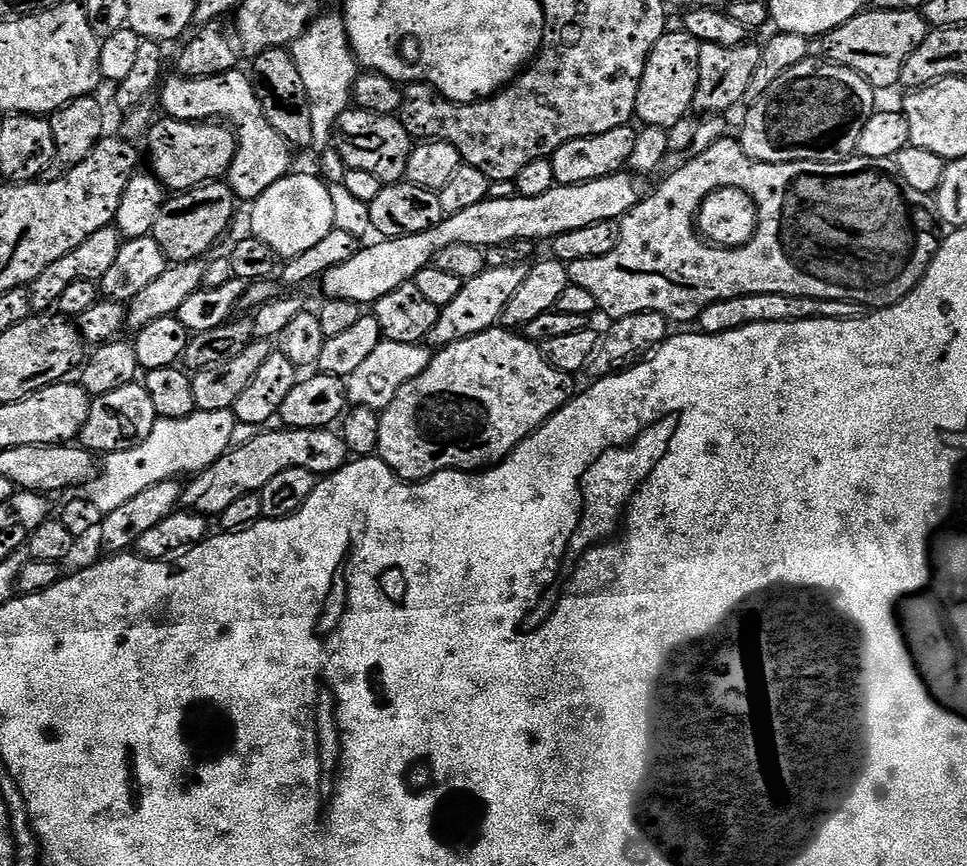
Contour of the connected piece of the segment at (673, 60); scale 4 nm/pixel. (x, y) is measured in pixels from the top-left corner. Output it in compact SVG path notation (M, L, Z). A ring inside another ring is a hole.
M683 30L665 31L662 38L658 38L656 45L650 50L648 61L644 67L644 73L638 86L638 98L636 99L637 121L641 125L650 128L675 129L675 124L680 124L684 120L684 115L692 112L694 102L694 90L698 90L698 54L700 53L701 42Z

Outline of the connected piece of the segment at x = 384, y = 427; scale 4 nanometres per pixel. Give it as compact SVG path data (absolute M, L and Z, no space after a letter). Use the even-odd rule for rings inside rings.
M497 326L486 330L482 334L474 334L470 338L456 340L454 343L439 349L433 355L430 366L426 366L426 370L422 374L418 374L418 378L406 382L406 386L402 386L402 390L398 390L398 394L394 394L394 402L390 402L390 406L386 406L384 411L380 413L378 446L376 447L379 459L384 460L386 466L390 466L390 470L396 473L399 479L409 482L428 480L439 472L487 470L508 457L523 440L528 439L536 429L541 428L559 408L565 408L571 402L573 396L577 395L578 392L578 387L576 388L576 384L572 380L575 380L573 373L563 372L554 366L550 366L550 362L544 356L543 347L527 340L519 331Z

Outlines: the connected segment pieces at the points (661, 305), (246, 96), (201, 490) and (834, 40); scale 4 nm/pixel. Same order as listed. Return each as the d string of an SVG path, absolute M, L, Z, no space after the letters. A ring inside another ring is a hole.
M725 138L714 142L706 150L695 153L691 157L693 160L685 162L681 168L676 168L656 189L653 190L652 196L645 195L638 203L630 209L627 214L620 217L618 223L620 226L620 237L618 238L618 246L614 246L614 250L610 250L610 254L602 254L602 258L590 258L589 260L573 260L568 264L568 282L574 286L582 286L582 290L590 290L590 294L594 294L594 302L597 309L602 313L605 312L608 318L612 320L621 320L626 318L630 314L642 314L643 312L653 312L654 314L662 314L668 317L669 321L675 322L676 320L680 324L684 324L687 320L692 322L699 321L702 310L707 304L713 304L714 302L722 302L726 298L742 298L746 294L790 294L791 296L805 296L806 298L814 298L815 300L844 300L845 302L854 302L855 304L865 304L870 310L878 308L885 308L888 304L898 302L908 291L911 290L915 284L924 277L924 271L928 269L928 263L931 262L936 256L936 250L938 247L938 235L936 236L936 228L938 229L938 220L934 215L933 209L930 207L930 200L927 195L918 190L914 190L910 186L906 186L903 180L896 175L895 171L891 167L886 166L883 160L871 160L865 156L859 154L853 154L847 158L832 158L825 162L823 159L818 162L786 162L785 164L757 164L750 157L745 154L740 145L739 139ZM720 188L737 188L740 191L744 191L756 204L756 229L753 232L753 236L749 238L744 245L739 245L736 248L723 248L717 247L715 244L709 243L705 240L697 231L697 216L699 214L700 207L703 204L703 200L710 194L714 194Z
M233 70L217 76L189 76L172 74L159 85L158 97L164 107L163 115L174 120L193 122L223 122L236 133L236 153L228 167L226 183L236 195L237 201L256 200L274 182L289 175L293 149L276 130L266 122L262 106L258 102L252 81L247 71Z
M285 428L277 431L263 430L256 438L245 445L229 448L210 467L195 473L183 485L180 504L187 511L200 516L218 518L226 506L230 506L242 494L255 492L259 494L270 482L270 478L282 474L282 470L301 468L310 470L316 477L323 478L343 468L350 459L346 442L339 431L332 428Z
M865 10L859 12L850 22L838 26L822 37L823 59L846 70L854 70L873 89L896 88L900 82L902 66L922 42L926 42L930 25L916 10Z

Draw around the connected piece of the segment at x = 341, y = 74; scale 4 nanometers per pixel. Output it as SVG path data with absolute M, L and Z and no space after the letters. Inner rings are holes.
M317 15L298 39L290 46L294 66L298 66L298 75L306 86L306 98L310 102L310 130L312 131L312 143L318 149L328 148L332 143L332 127L334 122L343 112L347 112L352 104L352 87L358 75L356 55L352 53L352 47L346 34L343 15L324 16Z

